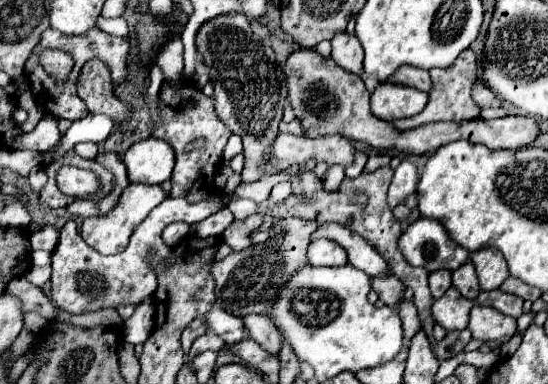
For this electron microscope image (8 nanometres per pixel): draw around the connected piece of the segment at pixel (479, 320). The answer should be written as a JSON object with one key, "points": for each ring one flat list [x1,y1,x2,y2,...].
{"points":[[474,305,470,311,470,325,474,339,480,341,498,341,506,343,516,333,516,319,502,315,494,307]]}

